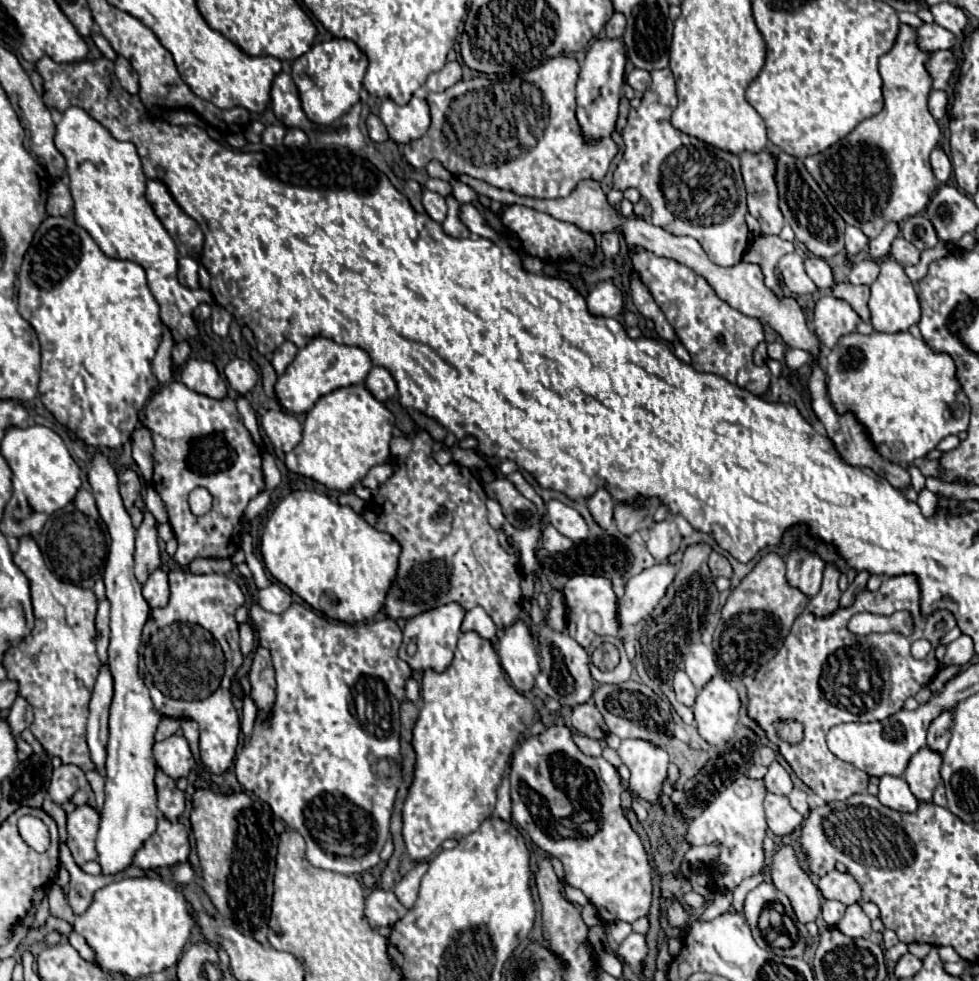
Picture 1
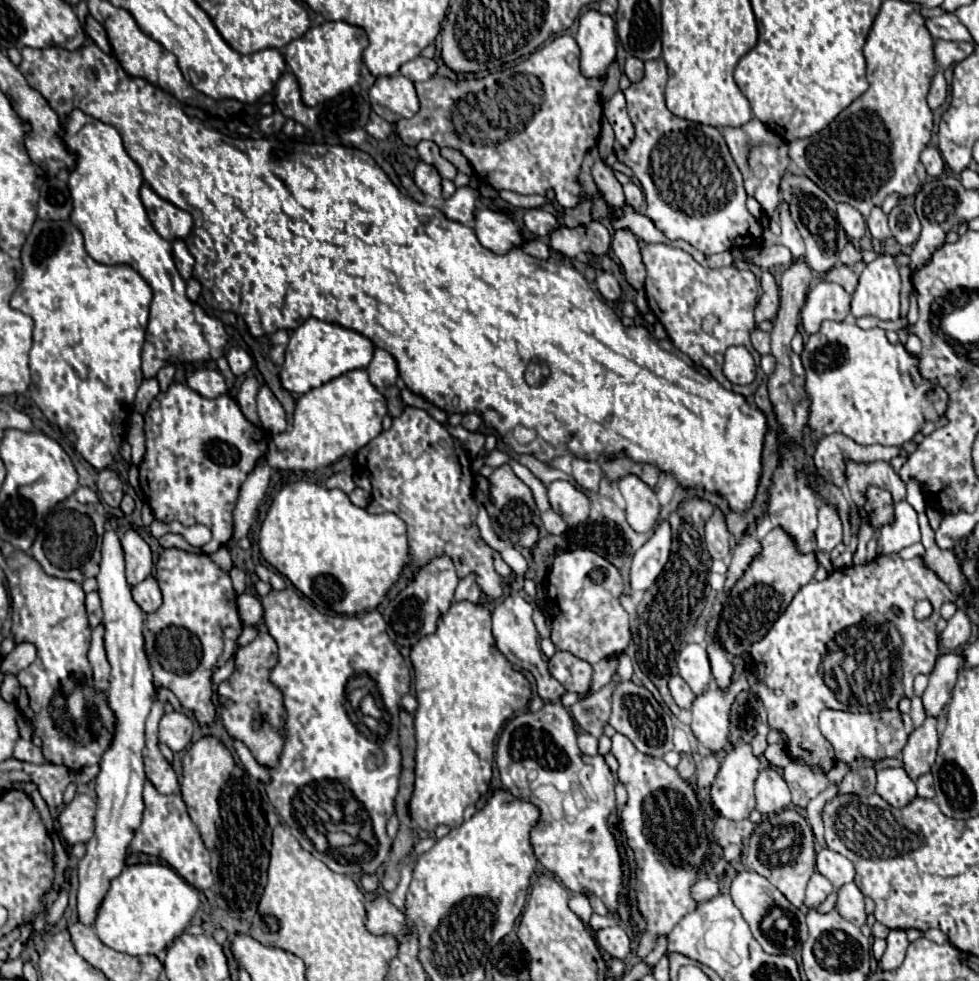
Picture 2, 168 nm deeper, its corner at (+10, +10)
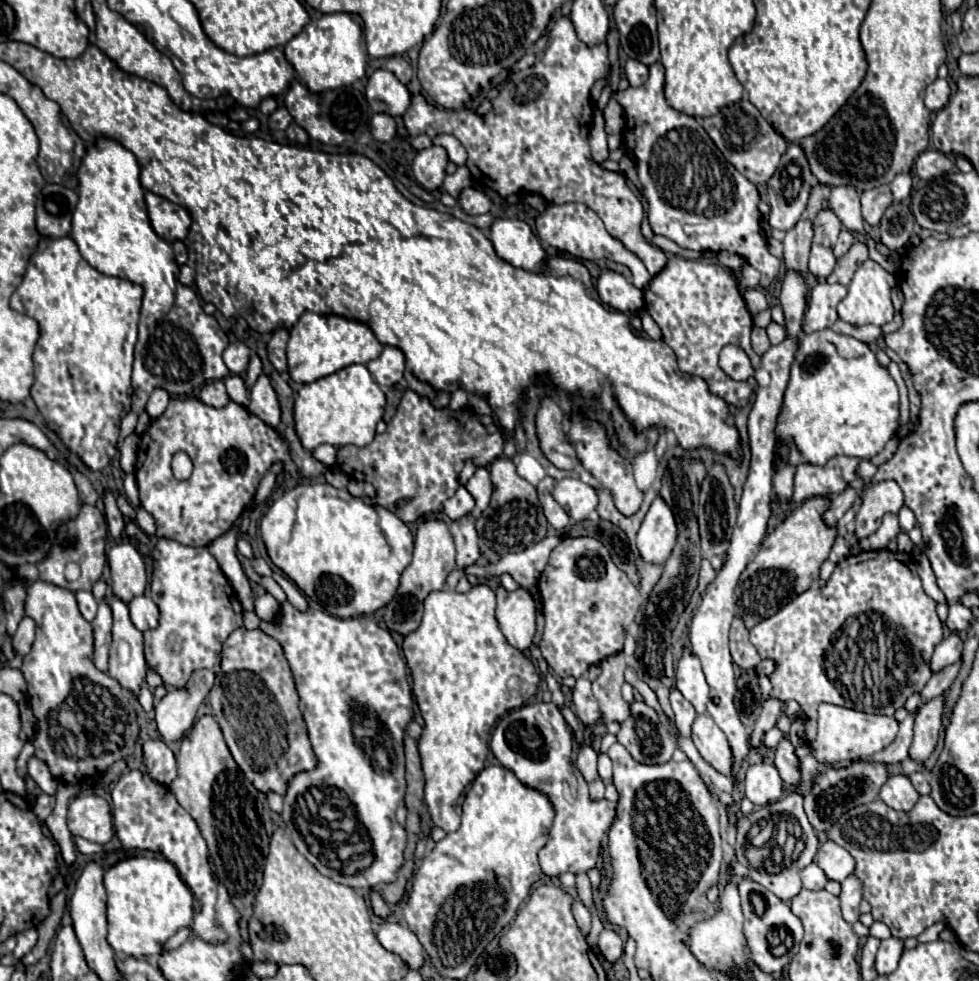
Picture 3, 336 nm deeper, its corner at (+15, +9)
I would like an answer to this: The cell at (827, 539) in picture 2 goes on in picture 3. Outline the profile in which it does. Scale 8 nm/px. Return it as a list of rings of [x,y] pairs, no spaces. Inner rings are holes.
[[[848,488],[848,490],[840,492],[838,496],[834,496],[834,498],[830,500],[830,504],[828,504],[828,510],[822,514],[824,524],[826,524],[826,526],[836,526],[838,520],[846,514],[846,510],[854,504],[856,496],[858,496],[858,492],[856,492],[854,488]]]

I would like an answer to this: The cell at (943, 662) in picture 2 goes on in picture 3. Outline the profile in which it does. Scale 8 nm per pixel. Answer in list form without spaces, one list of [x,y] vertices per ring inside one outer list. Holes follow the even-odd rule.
[[[948,634],[934,650],[934,656],[930,660],[930,668],[932,672],[940,672],[942,668],[956,664],[960,660],[960,652],[962,652],[962,640],[958,634]]]

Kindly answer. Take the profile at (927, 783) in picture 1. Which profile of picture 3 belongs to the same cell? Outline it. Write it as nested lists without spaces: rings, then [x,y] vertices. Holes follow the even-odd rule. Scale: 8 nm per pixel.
[[[944,698],[930,700],[924,704],[914,722],[914,740],[910,746],[910,758],[918,764],[924,764],[928,756],[934,752],[934,746],[942,728],[942,706]]]

